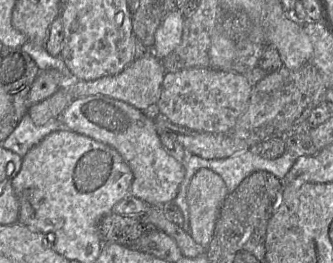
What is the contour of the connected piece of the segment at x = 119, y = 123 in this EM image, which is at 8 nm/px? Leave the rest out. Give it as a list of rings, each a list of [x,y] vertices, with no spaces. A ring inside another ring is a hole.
[[[96,94],[72,100],[59,119],[63,127],[102,142],[120,154],[133,173],[129,194],[149,206],[163,206],[175,199],[185,175],[184,162],[176,160],[164,149],[148,112],[121,100]]]

